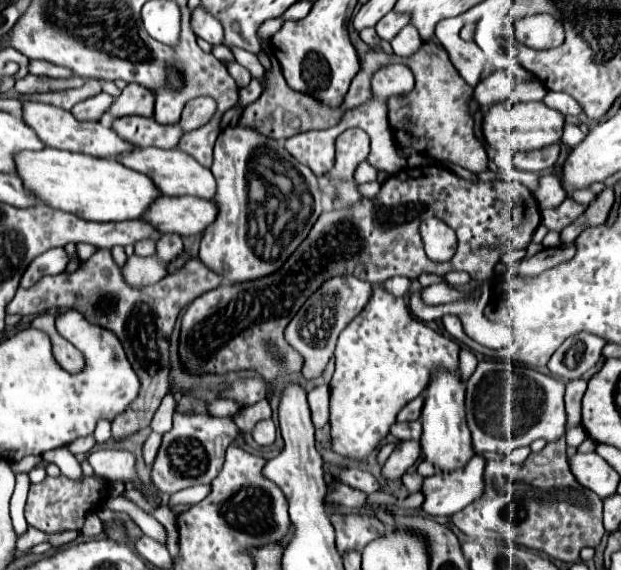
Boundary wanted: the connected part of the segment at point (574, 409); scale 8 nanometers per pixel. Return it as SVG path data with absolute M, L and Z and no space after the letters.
M576 379L576 381L570 381L566 385L566 415L568 415L568 429L572 427L578 427L580 425L580 403L582 403L582 397L586 393L586 385L588 381L586 379Z

